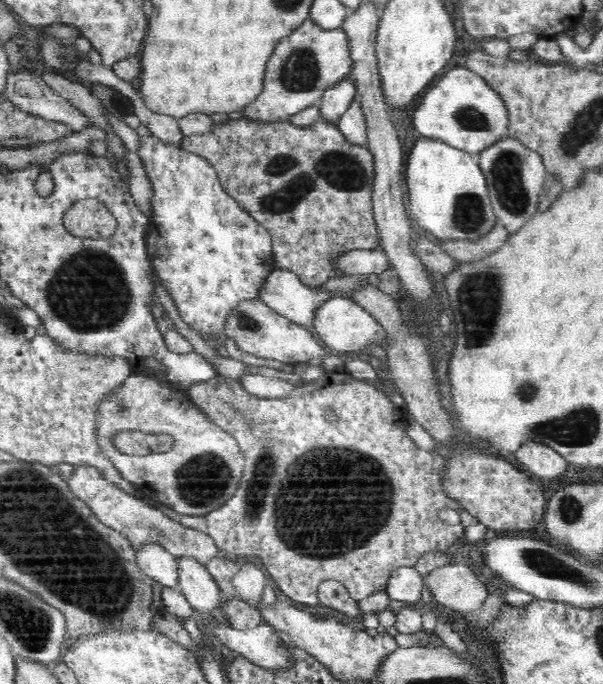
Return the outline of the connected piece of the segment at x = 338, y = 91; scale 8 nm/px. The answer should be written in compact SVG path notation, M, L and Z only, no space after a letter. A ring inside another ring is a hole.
M346 76L344 80L326 89L318 101L317 105L326 123L336 125L340 116L345 113L345 110L348 110L350 102L357 96L356 85L352 83L350 77L352 76Z

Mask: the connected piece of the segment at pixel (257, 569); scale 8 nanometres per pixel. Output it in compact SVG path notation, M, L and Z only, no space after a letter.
M247 559L241 563L240 570L234 575L233 585L235 596L254 606L254 602L260 602L264 594L266 571L256 561Z

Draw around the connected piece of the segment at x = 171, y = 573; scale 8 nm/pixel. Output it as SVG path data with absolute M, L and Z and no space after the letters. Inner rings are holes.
M148 542L136 550L136 563L140 570L154 579L161 587L177 588L179 586L177 558L163 546Z

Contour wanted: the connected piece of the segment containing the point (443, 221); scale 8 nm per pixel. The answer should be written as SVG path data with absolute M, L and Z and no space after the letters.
M418 140L408 156L408 208L418 226L439 240L476 241L496 225L479 153L466 153L438 140Z

